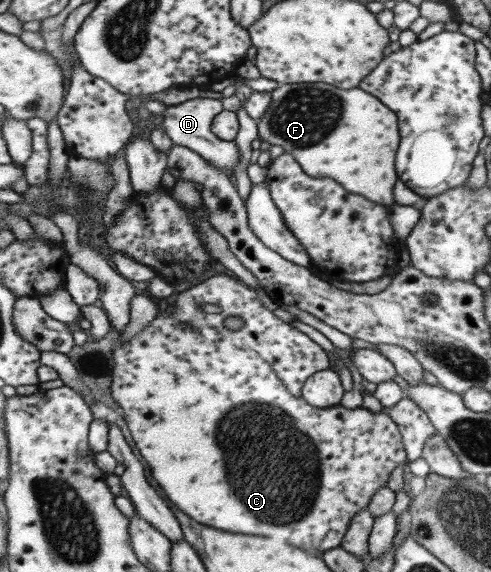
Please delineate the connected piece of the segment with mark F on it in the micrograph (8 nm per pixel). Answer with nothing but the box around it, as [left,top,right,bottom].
[256,83,398,208]

